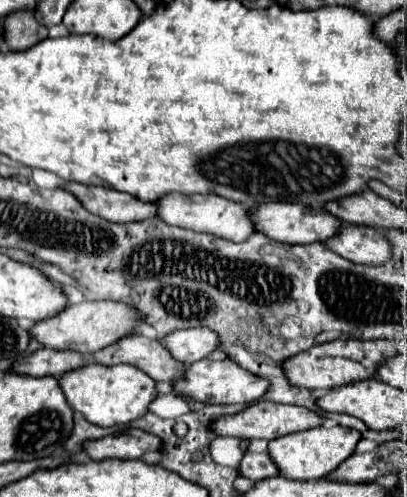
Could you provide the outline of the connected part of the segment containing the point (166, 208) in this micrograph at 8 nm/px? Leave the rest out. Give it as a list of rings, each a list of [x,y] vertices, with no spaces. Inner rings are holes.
[[[171,193],[163,199],[159,199],[157,205],[159,205],[159,213],[157,213],[159,219],[163,219],[169,225],[191,229],[195,233],[211,233],[215,237],[225,237],[227,241],[235,241],[235,243],[247,241],[247,237],[251,237],[251,233],[257,233],[255,225],[253,225],[251,207],[247,207],[243,203],[235,203],[225,197],[219,197],[215,193],[209,193],[209,195]]]

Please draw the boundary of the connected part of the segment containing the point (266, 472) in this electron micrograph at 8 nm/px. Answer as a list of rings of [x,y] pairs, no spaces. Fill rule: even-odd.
[[[245,451],[237,469],[243,477],[251,481],[261,481],[261,479],[267,479],[279,473],[267,453],[251,453],[251,451]]]

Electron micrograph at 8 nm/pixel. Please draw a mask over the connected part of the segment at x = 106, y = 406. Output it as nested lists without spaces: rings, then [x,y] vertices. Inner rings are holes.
[[[87,363],[79,369],[73,369],[71,373],[63,373],[63,377],[59,377],[59,385],[71,409],[83,413],[89,423],[101,427],[139,419],[143,413],[147,413],[149,403],[157,397],[155,381],[133,365],[103,367],[99,363]]]

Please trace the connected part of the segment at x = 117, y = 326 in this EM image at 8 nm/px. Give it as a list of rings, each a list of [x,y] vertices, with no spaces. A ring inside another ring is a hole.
[[[83,301],[77,305],[67,305],[67,309],[59,313],[59,317],[51,317],[47,321],[35,321],[29,333],[33,339],[37,339],[41,345],[49,349],[69,349],[83,353],[85,357],[91,357],[95,351],[111,345],[113,341],[125,337],[127,333],[133,333],[137,321],[139,315],[123,303]]]

